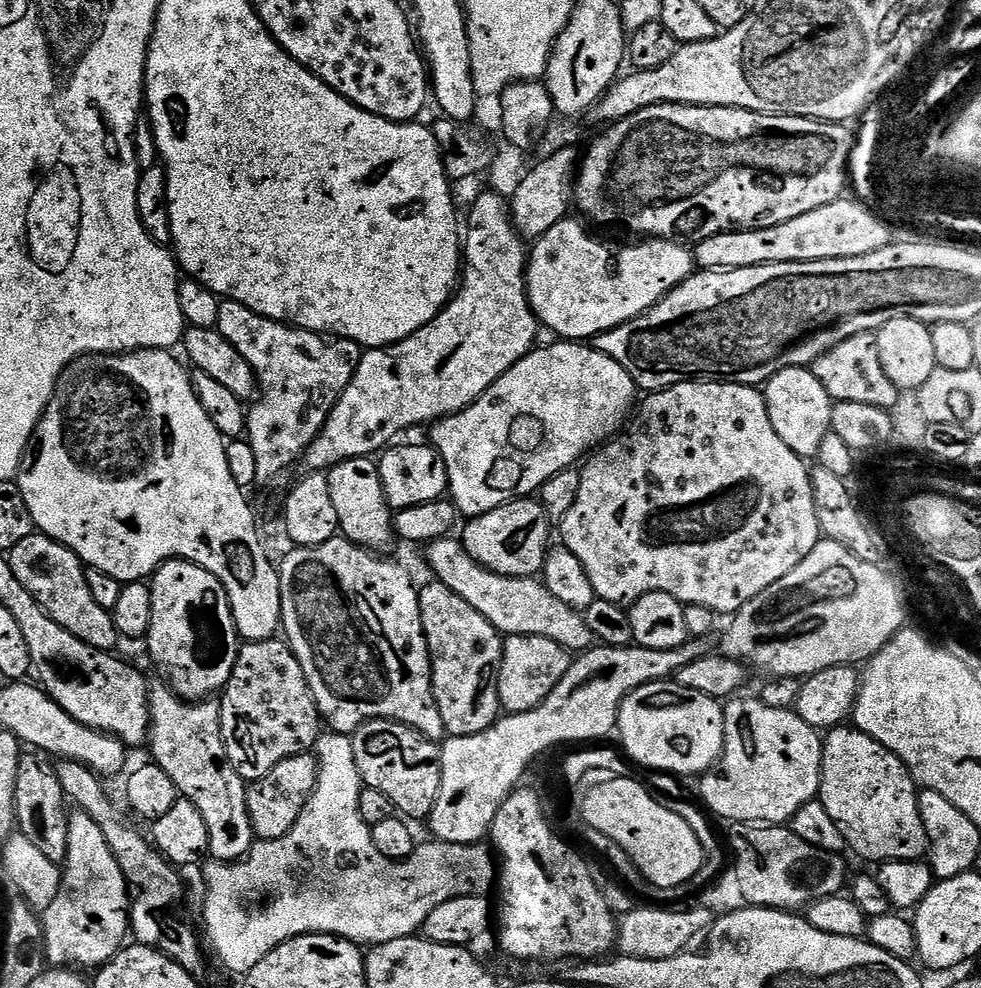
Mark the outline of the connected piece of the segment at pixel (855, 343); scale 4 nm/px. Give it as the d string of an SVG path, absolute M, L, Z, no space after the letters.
M871 332L854 334L854 338L838 342L838 346L826 350L810 367L818 382L826 386L826 394L830 394L833 402L862 402L862 406L892 410L902 399L900 389L894 386L894 382L890 382L886 370L882 370L882 358L878 358L876 337Z

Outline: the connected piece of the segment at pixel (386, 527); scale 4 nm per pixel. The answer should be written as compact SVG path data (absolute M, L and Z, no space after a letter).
M366 456L350 458L327 469L326 475L330 482L330 498L334 502L344 539L369 550L384 550L394 540L394 512L389 508L384 493L379 463Z

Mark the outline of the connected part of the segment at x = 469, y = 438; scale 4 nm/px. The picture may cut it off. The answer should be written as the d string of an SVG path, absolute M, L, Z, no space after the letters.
M555 343L550 345L549 348L540 346L529 352L513 368L506 370L506 374L502 374L502 378L498 378L498 382L494 382L494 386L490 386L490 390L486 390L486 394L482 394L473 404L466 406L466 410L456 412L452 416L444 416L431 425L432 440L430 439L430 444L431 447L439 452L440 457L444 459L444 465L448 471L450 499L456 505L457 513L461 517L480 516L484 512L494 510L498 506L509 504L511 500L528 498L533 494L539 493L541 486L550 478L554 478L554 474L558 474L562 470L573 467L577 462L583 461L589 453L611 440L613 436L617 435L625 427L626 421L629 419L630 413L638 400L638 389L636 383L630 378L630 374L626 374L626 370L622 370L622 366L618 366L618 362L614 362L614 358L602 354L596 347L589 346L587 343Z

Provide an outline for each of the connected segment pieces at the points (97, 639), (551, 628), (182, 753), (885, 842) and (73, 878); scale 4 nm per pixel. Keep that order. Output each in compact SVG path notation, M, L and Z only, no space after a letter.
M33 534L22 538L18 546L7 553L10 570L14 570L14 578L30 590L30 594L42 606L62 630L70 630L74 638L82 638L86 646L94 646L103 652L112 652L122 637L112 621L111 611L98 606L97 600L90 595L90 586L86 582L86 565L77 558L65 544L51 540L43 534Z
M452 539L433 540L427 545L428 564L436 575L433 577L450 590L454 590L454 594L458 594L462 602L470 602L470 606L474 606L474 610L478 610L478 614L482 614L482 618L486 618L486 622L490 622L490 626L494 626L497 632L504 636L550 638L550 642L558 642L558 646L562 646L569 654L587 652L593 647L594 637L590 626L587 625L585 613L581 609L566 606L566 602L558 602L558 598L554 598L554 594L550 594L548 587L539 579L531 576L503 576L497 572L491 572L486 566L470 558L470 554L459 539Z
M153 687L148 694L150 710L151 759L159 768L170 774L177 793L194 802L206 822L208 831L207 855L212 860L235 862L252 849L254 837L246 806L246 781L232 768L220 725L220 705L215 699L199 702L181 700L171 688Z
M837 726L822 740L822 770L818 799L826 806L834 826L842 832L849 849L853 848L868 860L919 860L927 853L928 839L918 810L918 785L908 768L882 742L870 738L870 734L855 726Z
M79 810L67 817L68 833L66 834L66 854L62 865L60 889L54 894L54 902L43 909L44 926L43 955L49 965L73 970L99 970L113 960L125 947L130 936L130 889L128 880L122 874L122 866L118 866L118 858L110 850L110 842L106 842L106 834L98 827L98 822L90 818L90 814Z

